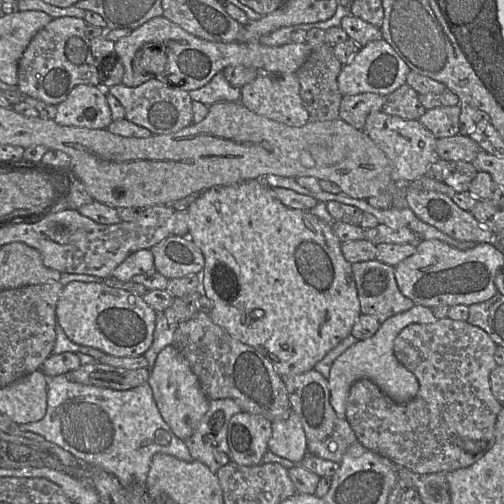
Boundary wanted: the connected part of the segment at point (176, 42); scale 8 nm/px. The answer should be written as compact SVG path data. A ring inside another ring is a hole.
M157 16L129 32L114 43L114 55L124 67L122 84L137 87L156 79L173 88L191 91L206 85L214 75L228 66L254 67L261 73L296 73L311 52L306 43L289 42L281 46L267 46L260 42L211 42L196 37L164 16ZM158 46L166 47L166 65L163 72L150 73L149 56ZM136 53L136 60L130 60Z

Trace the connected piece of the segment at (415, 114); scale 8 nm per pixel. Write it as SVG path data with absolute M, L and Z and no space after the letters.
M404 83L386 96L381 111L407 120L419 119L426 108L419 102L418 96L419 94L412 87Z

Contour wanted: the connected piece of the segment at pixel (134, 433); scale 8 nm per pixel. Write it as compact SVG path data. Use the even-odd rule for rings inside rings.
M65 374L48 378L45 416L37 422L18 425L23 431L39 434L70 452L81 463L113 474L124 489L132 484L145 486L152 458L157 453L168 454L185 462L194 460L185 442L179 439L163 420L148 382L129 390L113 390L72 382ZM158 430L163 430L170 436L168 444L162 446L157 443L155 435Z

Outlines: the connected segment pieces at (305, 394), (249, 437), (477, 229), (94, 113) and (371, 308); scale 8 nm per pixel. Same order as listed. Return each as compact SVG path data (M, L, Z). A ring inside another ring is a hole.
M315 369L284 376L282 379L286 386L291 409L302 423L308 452L319 458L340 463L346 450L359 441L347 420L339 418L331 406L327 380Z
M245 411L233 415L227 426L229 459L242 466L257 466L268 451L272 422Z
M404 187L408 208L423 222L437 228L441 232L459 241L475 243L493 243L496 235L479 223L470 211L461 209L450 196L435 191L423 191L412 187Z
M101 84L75 86L57 105L54 121L62 126L106 129L113 121L106 90Z
M376 259L351 266L362 314L374 316L383 323L415 305L400 292L393 266Z

